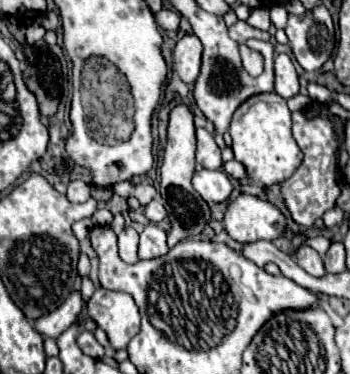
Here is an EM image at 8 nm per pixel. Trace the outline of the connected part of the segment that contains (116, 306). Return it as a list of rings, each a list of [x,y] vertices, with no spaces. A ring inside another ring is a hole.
[[[105,288],[95,290],[87,304],[87,314],[105,330],[111,348],[127,348],[129,340],[139,332],[139,310],[133,298],[125,292],[111,292]]]

